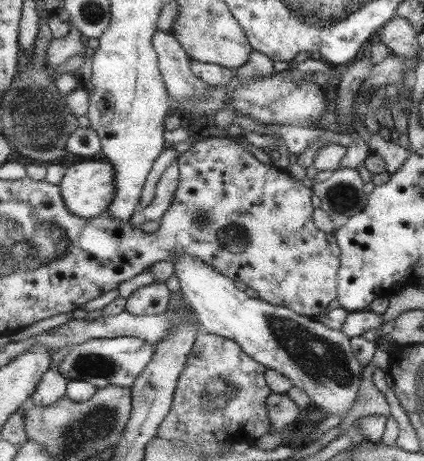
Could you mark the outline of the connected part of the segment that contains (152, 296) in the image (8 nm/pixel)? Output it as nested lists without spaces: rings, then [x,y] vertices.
[[[155,282],[137,288],[127,298],[126,311],[135,316],[149,316],[151,314],[163,314],[168,310],[170,291],[167,285]]]

